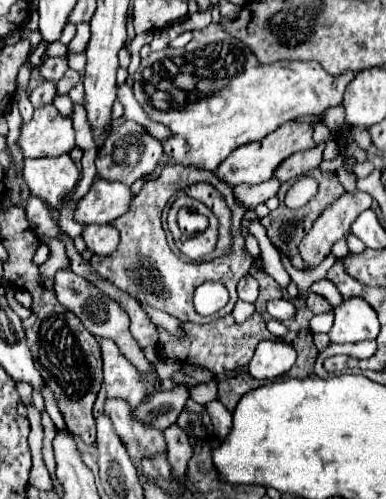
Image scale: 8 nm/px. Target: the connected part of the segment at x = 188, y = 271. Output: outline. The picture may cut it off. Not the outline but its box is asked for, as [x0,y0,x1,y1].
[91,167,249,323]

